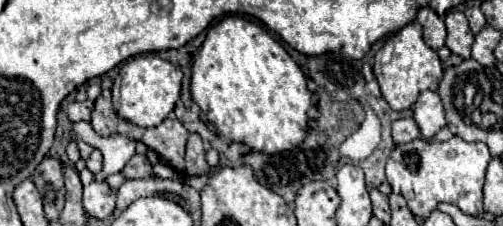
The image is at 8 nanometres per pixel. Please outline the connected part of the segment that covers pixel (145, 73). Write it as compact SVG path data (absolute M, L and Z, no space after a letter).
M158 55L132 57L120 67L118 77L114 79L112 85L114 109L120 117L138 127L156 127L172 113L176 101L180 99L180 83L182 71L178 65L164 61Z

